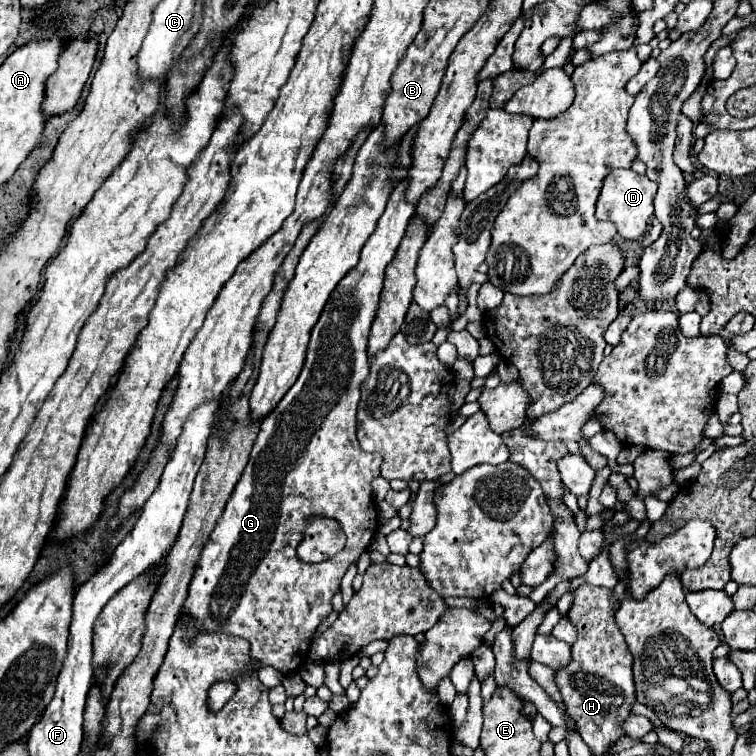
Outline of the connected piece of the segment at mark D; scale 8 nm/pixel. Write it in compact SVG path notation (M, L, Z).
M616 169L604 179L604 187L596 205L596 219L612 221L618 229L618 235L624 239L638 239L648 229L648 219L654 213L654 195L658 185L646 175L638 175L632 169Z

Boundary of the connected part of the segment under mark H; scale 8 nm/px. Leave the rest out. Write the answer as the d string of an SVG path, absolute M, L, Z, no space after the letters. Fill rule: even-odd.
M580 585L574 591L574 603L568 619L578 627L578 641L572 645L572 661L568 667L556 671L556 685L566 703L566 711L578 725L578 733L586 739L592 753L600 755L620 737L624 737L622 721L628 717L634 695L632 655L624 643L622 633L614 623L612 589Z

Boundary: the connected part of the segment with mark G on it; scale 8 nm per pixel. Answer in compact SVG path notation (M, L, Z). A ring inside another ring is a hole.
M400 181L392 191L386 211L378 219L374 233L360 253L358 265L332 291L316 327L312 329L308 355L300 377L274 407L272 415L268 415L268 419L264 419L260 425L248 467L236 483L236 491L232 491L232 499L228 499L228 507L224 507L224 515L220 517L220 523L216 523L196 563L188 597L180 613L188 615L188 623L184 623L186 643L192 641L192 635L200 635L200 631L238 635L252 643L250 665L254 669L270 665L282 675L296 673L308 659L312 635L332 613L332 595L340 589L346 569L360 557L362 551L368 549L378 529L378 513L376 503L372 501L370 483L380 475L382 455L360 449L356 439L356 409L360 401L360 385L368 377L370 367L366 345L370 325L378 309L384 269L394 259L406 225L414 215L414 205L406 201L404 187L406 183ZM308 515L324 515L338 521L348 539L346 549L324 563L308 565L298 561L296 547L302 541Z

